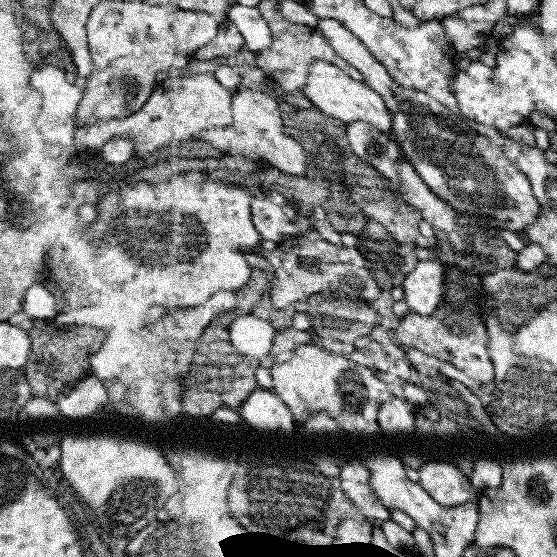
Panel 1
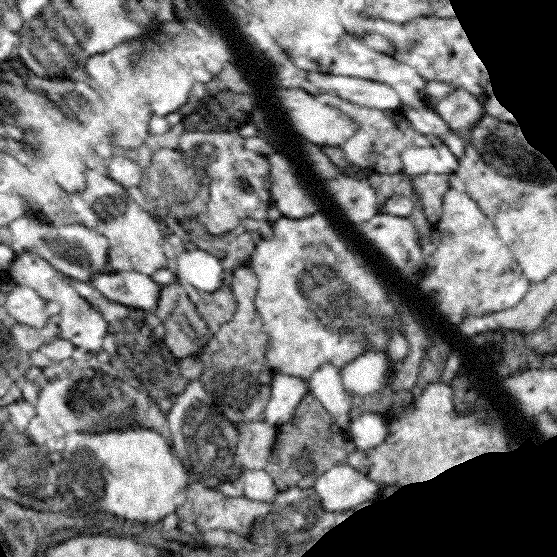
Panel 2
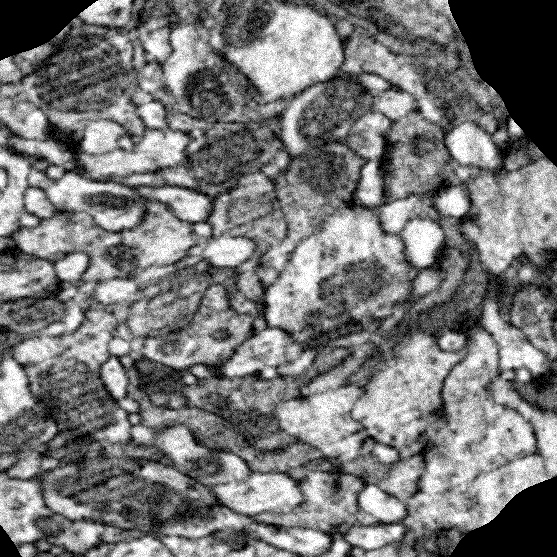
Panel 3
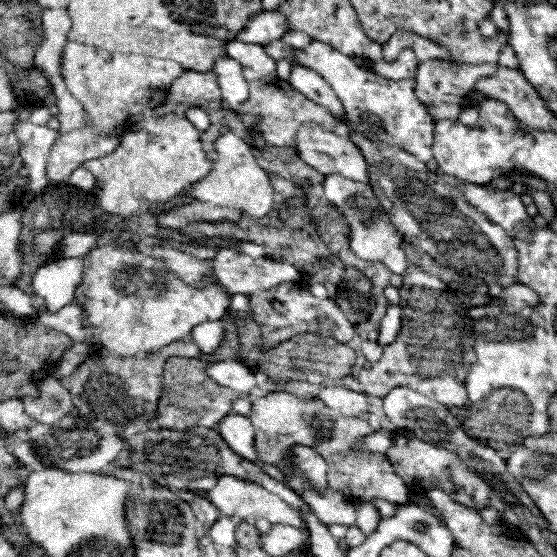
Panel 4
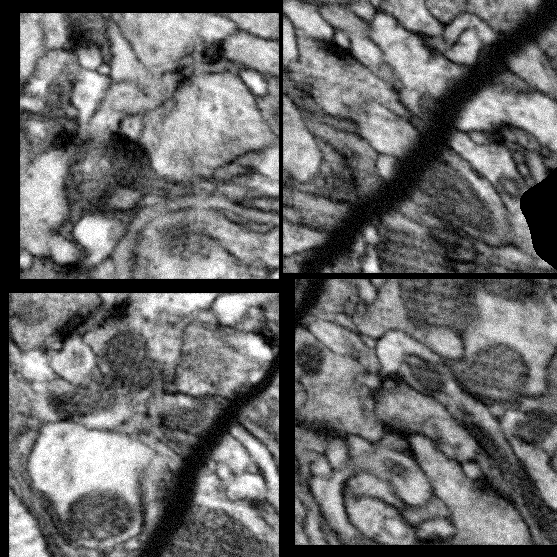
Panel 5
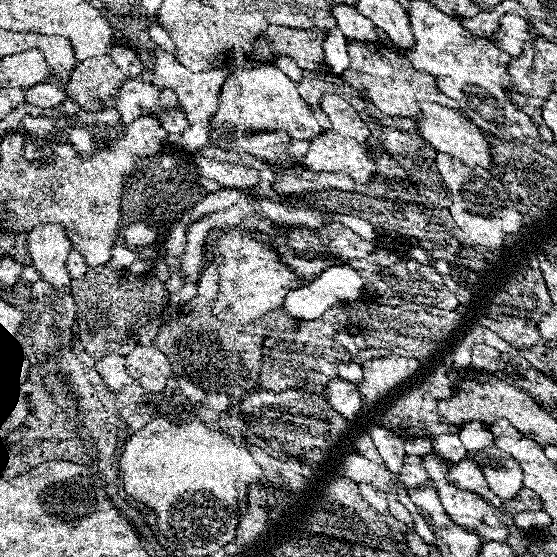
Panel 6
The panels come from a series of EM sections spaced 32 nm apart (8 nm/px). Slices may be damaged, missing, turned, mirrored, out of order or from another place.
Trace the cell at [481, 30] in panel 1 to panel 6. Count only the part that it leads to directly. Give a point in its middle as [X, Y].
[545, 61]

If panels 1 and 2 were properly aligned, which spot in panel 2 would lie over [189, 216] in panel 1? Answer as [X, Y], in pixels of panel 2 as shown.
[338, 270]

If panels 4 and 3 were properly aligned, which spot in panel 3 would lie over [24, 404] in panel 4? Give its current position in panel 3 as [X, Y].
[386, 120]

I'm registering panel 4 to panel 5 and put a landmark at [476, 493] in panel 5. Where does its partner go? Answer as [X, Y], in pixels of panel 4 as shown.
[495, 537]

